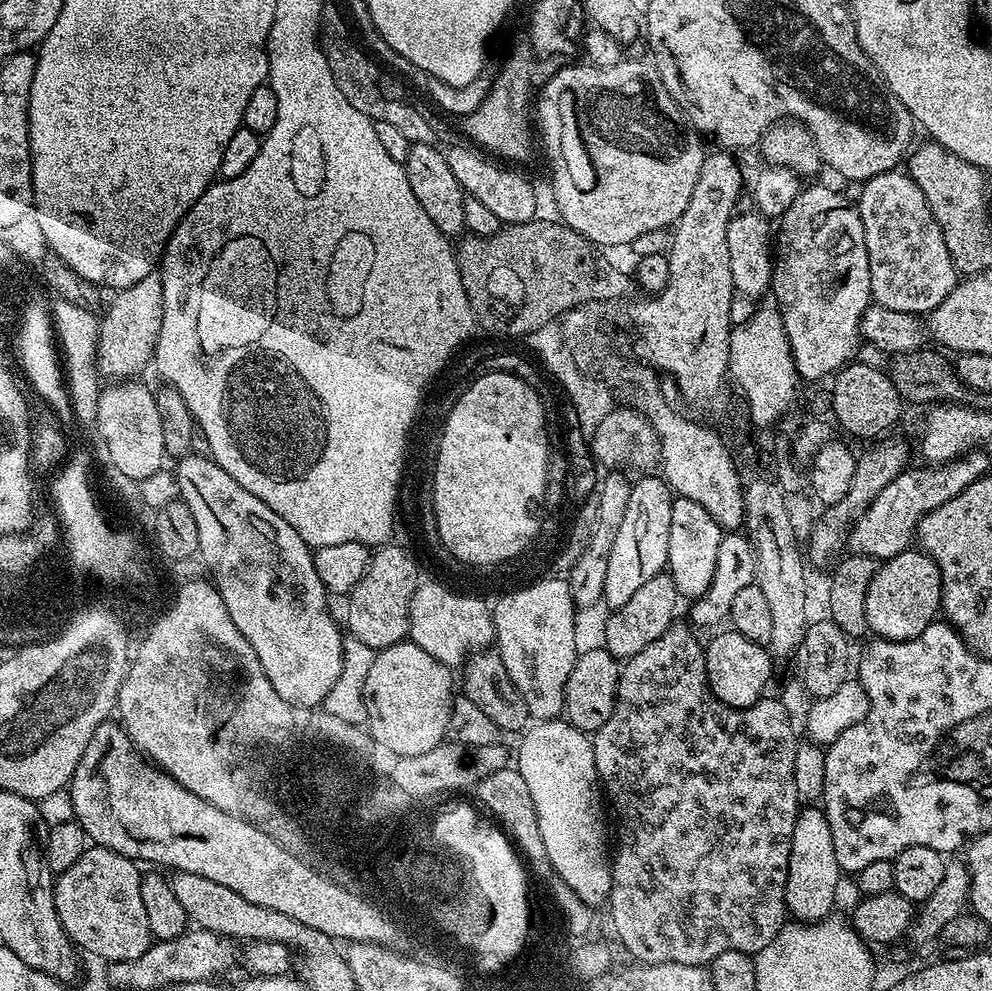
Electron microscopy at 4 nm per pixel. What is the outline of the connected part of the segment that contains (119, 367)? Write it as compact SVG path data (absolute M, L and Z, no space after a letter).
M153 270L146 274L146 278L134 282L134 286L126 286L115 293L116 296L103 309L103 314L99 317L100 333L98 334L97 358L99 360L99 375L112 382L123 382L139 377L139 372L144 367L149 367L156 351L158 334L162 330L162 310L164 309L164 291L162 290L162 278L159 271Z

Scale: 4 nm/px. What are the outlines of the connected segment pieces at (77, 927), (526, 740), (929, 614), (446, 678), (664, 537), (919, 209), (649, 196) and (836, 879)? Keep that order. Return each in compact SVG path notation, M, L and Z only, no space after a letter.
M88 846L68 870L55 877L52 893L56 913L66 934L81 953L89 952L90 955L104 960L103 962L133 960L142 958L142 954L146 954L148 947L153 944L150 922L146 922L146 906L142 906L142 872L136 868L139 868L137 861L126 858L114 850Z
M563 718L533 723L520 738L520 753L517 756L515 753L514 764L529 787L530 798L533 799L534 810L537 811L542 843L553 870L584 904L603 905L612 889L612 861L610 836L609 833L608 836L604 833L606 804L602 799L600 777L597 776L594 766L592 741Z
M909 550L883 561L877 567L866 592L868 632L881 640L918 638L918 634L922 634L922 630L926 630L926 626L937 619L941 611L941 596L940 571L923 550Z
M401 642L379 649L370 666L370 674L366 674L366 728L396 758L417 756L426 754L426 750L434 750L434 746L445 743L448 735L448 719L454 699L452 676L453 669L430 658L430 654L426 654L426 650L417 644Z
M644 474L640 481L635 481L630 490L630 502L626 506L626 518L622 518L622 527L618 529L618 538L608 555L606 586L602 597L609 609L615 610L626 606L635 592L650 578L665 571L670 550L670 510L674 493L667 480L656 474Z
M907 171L883 172L864 181L858 211L862 218L866 254L870 262L870 290L873 301L882 306L890 306L890 310L917 314L933 312L956 288L958 273L950 258L950 250L946 250L946 238L942 238L942 230L920 187L908 177Z
M625 58L609 68L599 68L587 62L576 64L573 68L567 66L557 68L555 74L540 89L534 101L534 128L538 133L539 147L540 144L544 147L544 156L548 159L548 172L552 175L552 192L556 195L556 208L560 211L559 219L578 234L585 236L592 245L631 246L642 234L650 234L659 228L671 229L682 214L682 210L690 206L690 194L694 194L698 174L702 174L702 164L706 155L705 141L692 127L685 112L674 102L674 98L666 90L662 78L651 63L643 64L640 60Z
M804 806L796 814L794 834L790 838L790 862L786 870L786 894L784 906L787 915L796 922L823 920L833 915L836 904L836 891L840 888L842 873L838 866L838 854L834 854L834 834L830 834L830 822L826 818L823 807Z

